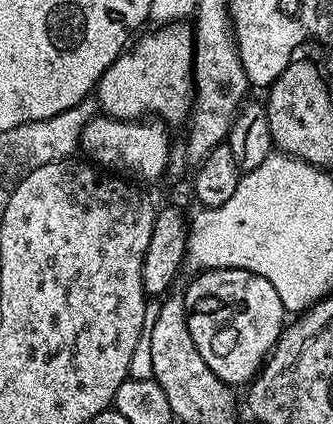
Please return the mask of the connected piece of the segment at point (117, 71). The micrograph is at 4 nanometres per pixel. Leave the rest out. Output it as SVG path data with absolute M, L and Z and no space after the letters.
M172 23L152 30L120 53L105 71L97 86L97 105L106 116L116 117L119 121L154 115L168 126L182 126L190 118L193 104L193 29L187 23Z

